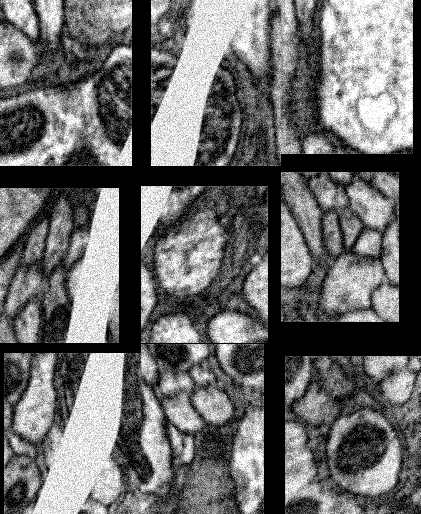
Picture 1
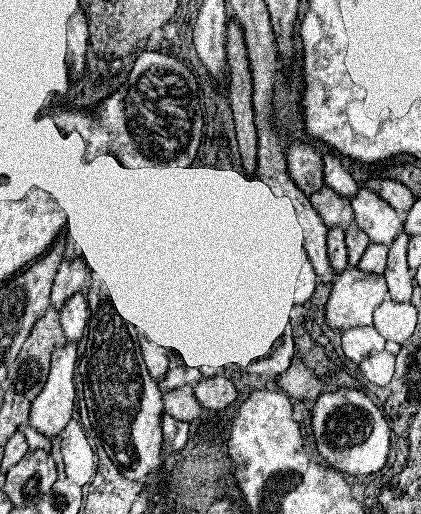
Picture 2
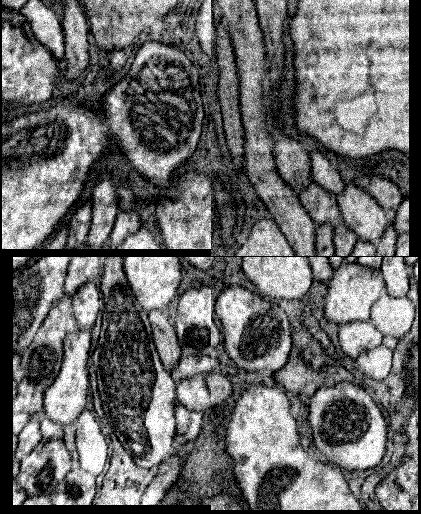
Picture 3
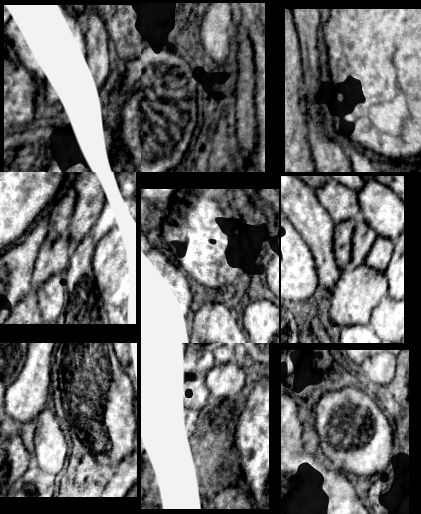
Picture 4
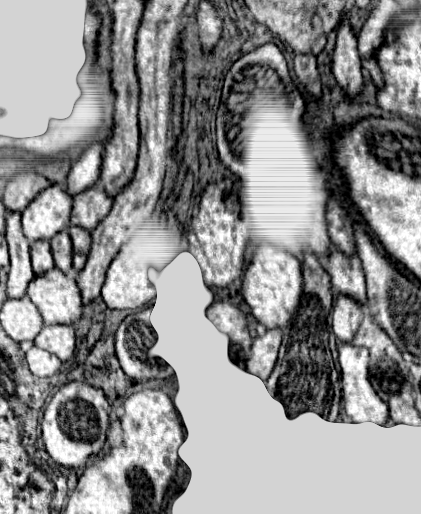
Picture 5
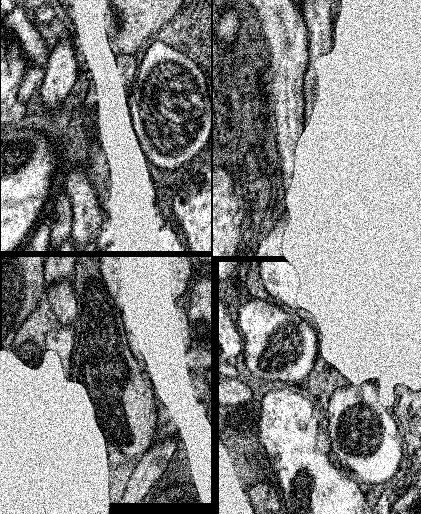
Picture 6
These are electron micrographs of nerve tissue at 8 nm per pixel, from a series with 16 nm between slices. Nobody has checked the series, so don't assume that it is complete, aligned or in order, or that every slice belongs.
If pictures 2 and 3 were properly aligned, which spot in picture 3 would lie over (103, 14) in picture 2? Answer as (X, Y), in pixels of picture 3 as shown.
(104, 5)

